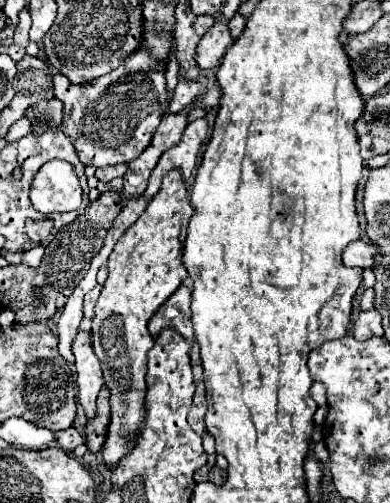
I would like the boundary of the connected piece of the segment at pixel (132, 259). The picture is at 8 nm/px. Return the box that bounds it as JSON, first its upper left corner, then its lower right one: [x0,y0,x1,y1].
[92,120,208,470]

